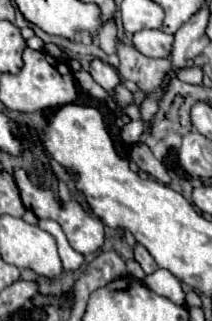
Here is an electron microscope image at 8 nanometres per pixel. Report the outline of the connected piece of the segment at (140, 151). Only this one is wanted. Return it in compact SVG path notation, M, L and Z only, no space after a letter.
M137 142L129 148L129 160L133 160L141 170L145 170L149 176L153 176L155 180L163 182L163 184L169 184L169 176L167 176L167 170L165 166L153 156L153 152L149 150L147 144L143 142Z

